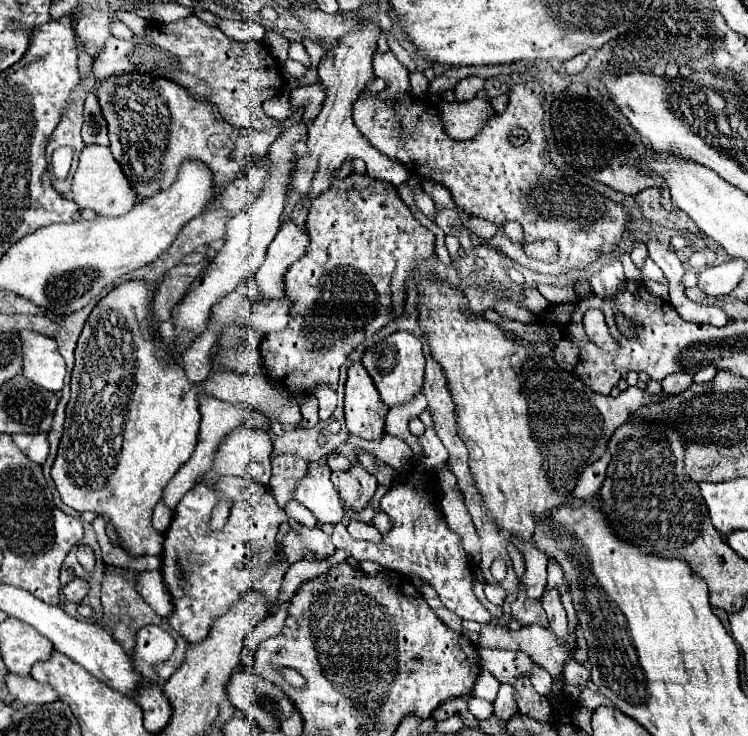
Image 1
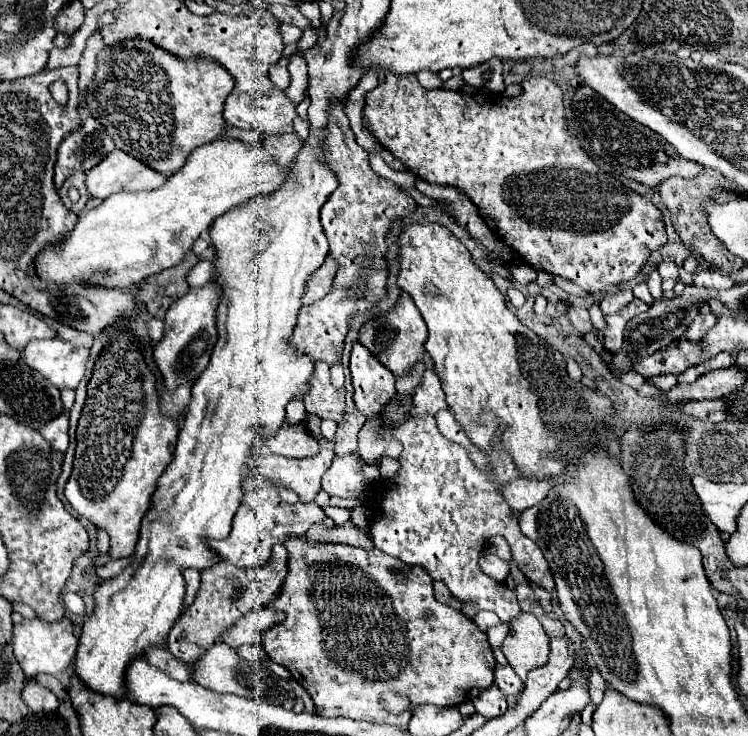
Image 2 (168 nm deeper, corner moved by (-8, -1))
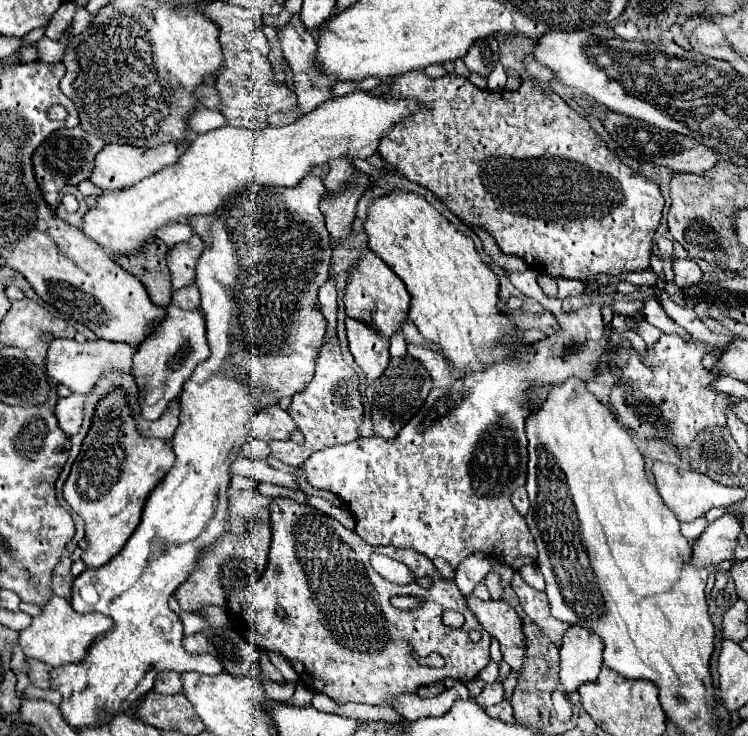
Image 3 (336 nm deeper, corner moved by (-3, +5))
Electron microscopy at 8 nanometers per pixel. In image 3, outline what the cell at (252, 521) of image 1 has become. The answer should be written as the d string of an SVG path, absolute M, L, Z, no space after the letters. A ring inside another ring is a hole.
M256 488L252 490L240 490L230 496L230 506L228 506L228 524L230 532L240 536L248 532L250 518L260 520L260 522L270 522L270 502L274 498L262 496Z

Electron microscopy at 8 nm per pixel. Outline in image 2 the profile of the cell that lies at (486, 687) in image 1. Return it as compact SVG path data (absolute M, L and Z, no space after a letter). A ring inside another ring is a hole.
M519 612L509 622L509 634L501 652L509 660L519 678L527 678L527 672L543 666L549 658L549 638L535 616Z

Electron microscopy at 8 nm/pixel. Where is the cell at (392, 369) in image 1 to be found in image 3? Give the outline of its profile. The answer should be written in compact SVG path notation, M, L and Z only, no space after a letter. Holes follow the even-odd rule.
M368 252L362 258L360 266L352 270L352 274L348 276L344 304L346 304L346 316L360 320L372 326L384 338L390 338L394 332L402 330L402 324L408 320L410 294L404 282L388 268L388 264L384 264L374 252Z

